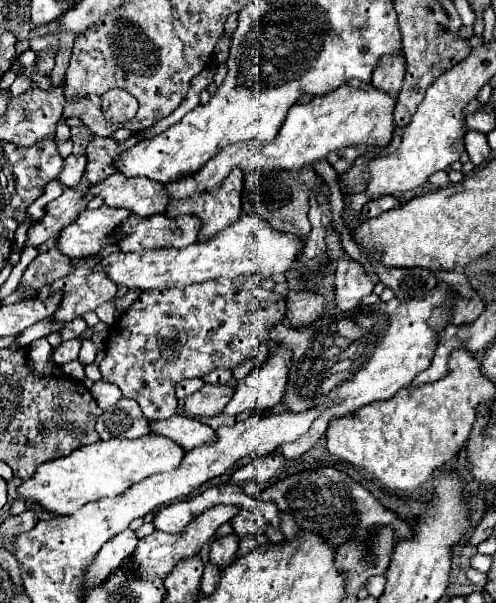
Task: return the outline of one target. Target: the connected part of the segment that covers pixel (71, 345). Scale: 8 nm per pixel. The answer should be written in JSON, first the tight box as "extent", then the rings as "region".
{"extent":[54,339,80,365],"region":[[[70,339],[70,341],[62,341],[56,349],[54,349],[54,363],[56,365],[64,365],[68,361],[78,359],[78,351],[80,351],[80,339]]]}

